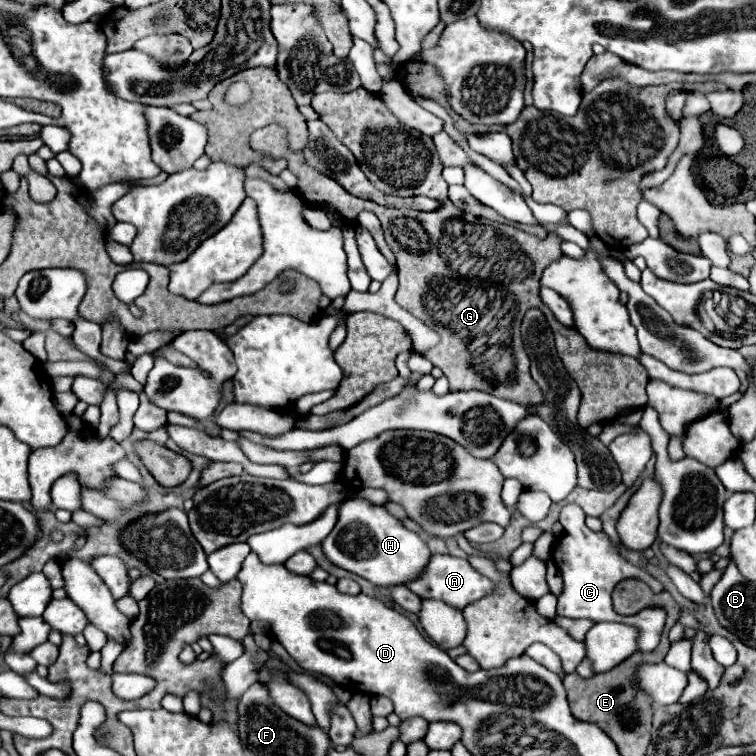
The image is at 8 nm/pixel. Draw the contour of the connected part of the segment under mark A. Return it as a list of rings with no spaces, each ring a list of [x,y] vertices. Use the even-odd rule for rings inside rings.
[[[432,555],[424,575],[416,581],[412,581],[408,585],[408,589],[412,593],[416,593],[420,599],[438,599],[448,603],[454,609],[464,609],[468,603],[474,603],[478,599],[482,599],[484,595],[488,595],[488,591],[492,591],[492,583],[488,577],[480,575],[466,559],[458,559],[452,555]]]

